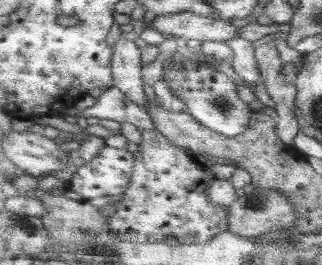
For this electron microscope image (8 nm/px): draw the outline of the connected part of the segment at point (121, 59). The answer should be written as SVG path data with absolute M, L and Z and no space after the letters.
M121 34L113 50L115 54L113 58L114 86L126 92L142 108L147 108L148 96L146 95L141 48L134 40L128 40L124 34Z

